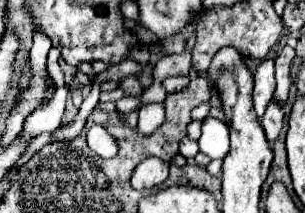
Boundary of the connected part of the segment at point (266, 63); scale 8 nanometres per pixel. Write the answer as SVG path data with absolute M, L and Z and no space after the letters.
M264 59L256 73L254 73L254 109L256 113L262 117L266 105L270 103L272 95L276 89L276 81L274 81L274 61L272 59Z

